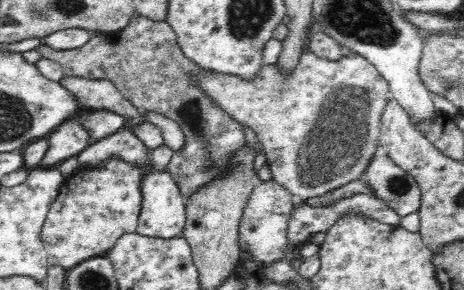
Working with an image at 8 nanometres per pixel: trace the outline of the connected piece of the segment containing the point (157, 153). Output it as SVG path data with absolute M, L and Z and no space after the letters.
M163 143L157 148L147 148L147 160L143 164L111 156L97 168L79 166L71 179L64 180L42 226L40 237L48 254L49 266L58 264L72 269L87 259L104 256L121 236L135 233L143 200L142 180L149 173L167 171L173 153L173 149Z

